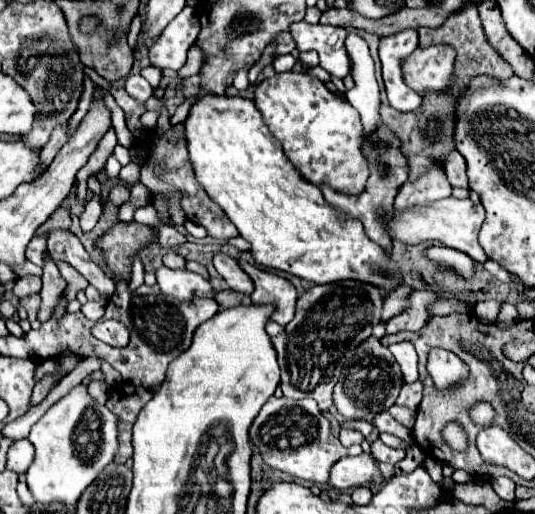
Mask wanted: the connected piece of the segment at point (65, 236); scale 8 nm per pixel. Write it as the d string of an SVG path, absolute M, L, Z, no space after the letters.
M52 230L48 234L48 252L54 260L72 264L102 294L102 298L110 298L116 292L114 280L108 278L108 274L88 256L78 236L70 230Z

